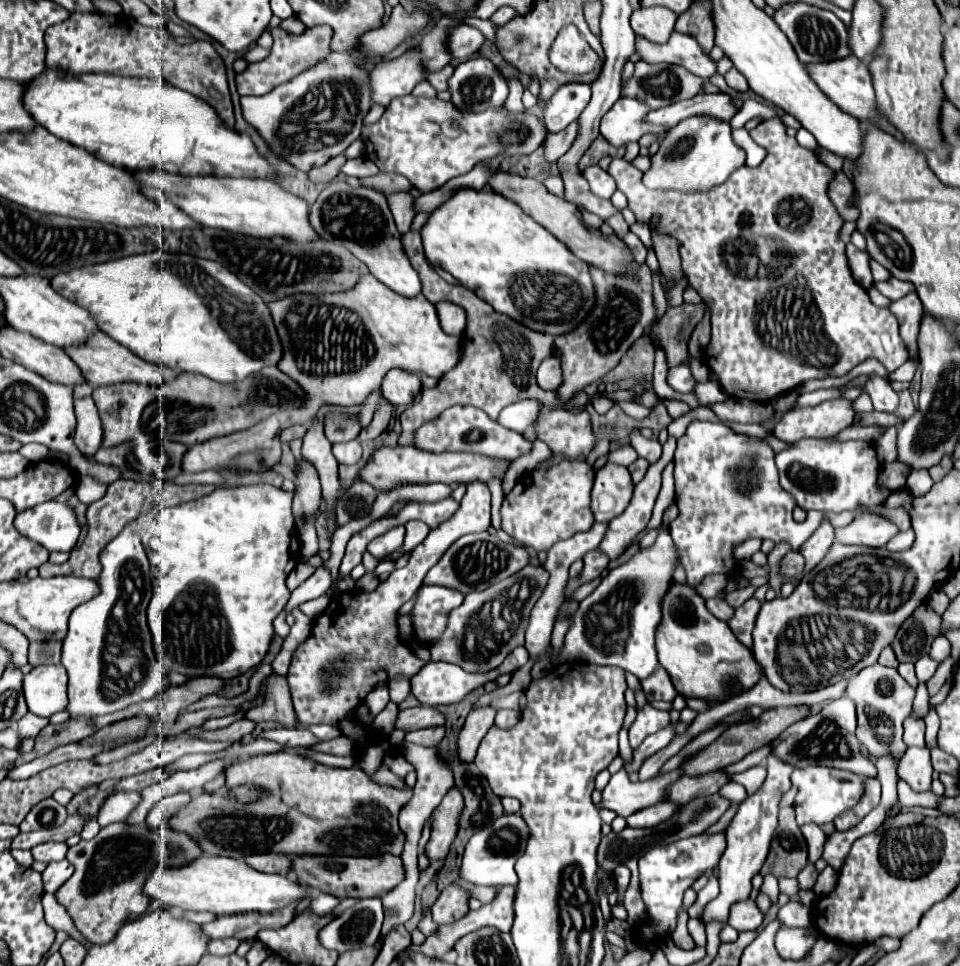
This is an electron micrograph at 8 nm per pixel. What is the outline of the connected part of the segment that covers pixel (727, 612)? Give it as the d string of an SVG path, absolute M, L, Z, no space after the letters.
M712 598L705 602L707 609L718 619L728 622L734 614L734 609L728 605L725 599Z

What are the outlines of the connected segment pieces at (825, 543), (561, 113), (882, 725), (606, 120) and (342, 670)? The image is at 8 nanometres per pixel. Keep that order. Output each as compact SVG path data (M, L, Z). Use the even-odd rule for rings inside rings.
M822 519L820 527L812 533L812 537L800 549L800 553L806 557L806 565L810 565L810 569L816 567L824 559L832 543L834 543L834 527L830 525L828 519Z
M570 83L558 89L558 93L550 99L550 105L546 105L544 109L544 123L548 131L558 133L566 129L574 119L580 117L588 101L590 85L586 83Z
M872 665L862 669L846 689L846 697L856 701L858 707L858 729L856 737L862 747L868 749L868 755L880 759L884 755L892 755L896 759L896 767L906 751L906 743L902 741L902 721L912 713L914 689L900 677L900 673L892 667Z
M620 97L602 117L600 134L614 147L624 147L630 141L638 141L646 133L664 137L668 133L666 127L646 121L650 111L652 109L640 99Z
M474 481L466 487L466 495L460 501L458 511L428 533L428 537L414 547L408 565L390 573L386 581L372 593L360 593L352 603L352 593L340 593L332 599L330 607L316 617L310 637L298 647L292 657L288 671L288 685L296 717L302 725L328 723L338 727L342 733L352 733L350 711L364 701L372 687L380 681L390 681L402 673L412 677L424 665L416 655L400 643L396 629L398 609L414 597L420 589L422 579L438 557L462 535L486 531L490 527L490 489L482 481ZM354 609L354 611L352 611Z

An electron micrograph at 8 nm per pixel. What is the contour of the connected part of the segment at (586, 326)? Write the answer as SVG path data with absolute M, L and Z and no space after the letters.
M638 265L638 277L640 277L638 283L622 281L620 277L602 273L602 269L594 269L594 267L592 267L592 277L598 289L598 301L596 301L594 313L590 313L590 317L580 325L580 329L576 329L574 333L568 333L566 337L556 339L556 349L562 359L562 375L564 375L564 381L556 389L556 395L558 395L558 401L562 403L570 401L586 385L610 373L620 363L620 359L630 349L630 345L654 321L652 277L650 277L648 265Z

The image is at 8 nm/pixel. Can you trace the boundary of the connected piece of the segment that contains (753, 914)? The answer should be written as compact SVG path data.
M744 899L732 905L728 925L732 925L738 931L756 931L762 925L764 913L758 909L754 899Z

